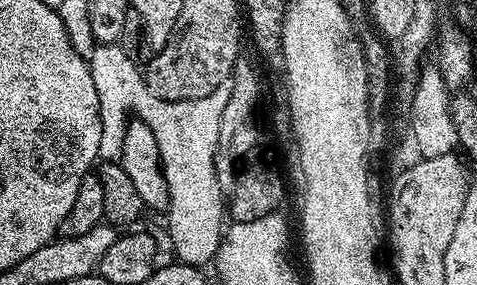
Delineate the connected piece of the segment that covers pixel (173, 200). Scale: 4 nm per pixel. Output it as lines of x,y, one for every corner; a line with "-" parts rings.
115,43
113,45
99,45
97,44
96,49
93,51
92,56
88,59
90,62
90,70
92,71
93,83
96,86
97,98
100,99
100,109
101,109
101,141
100,141
100,151
98,152
99,160
106,163
117,162
122,155
123,151
123,137
126,134
126,126
129,122
130,115
128,111
133,110
134,115
137,120
144,122
148,128
153,131
154,136
156,136
157,146
160,147
162,166
167,172
170,172
168,176
168,187
169,187
169,207
166,210
166,216
168,216
168,235
170,240
165,239
165,237
159,238
158,240
158,259
159,262
167,262
171,257
169,257
172,247
177,255
175,257
181,264
190,265
194,268
203,268
204,266
211,264
213,262
215,254
218,253
219,243
222,241
224,236
224,224
222,225
222,217
224,221
224,216
226,213
226,203
224,200
224,191
219,187
218,175
215,171
215,151
218,149
219,143
219,129
220,129
220,119
224,113
224,107
228,103
229,90
217,89
214,92
210,92
208,96
202,96
200,99
194,100
182,100
182,101
172,101
160,99
156,96
150,88
147,87
146,78
141,71
141,68
137,67
138,63
135,58
128,56
127,52
122,49
121,44

